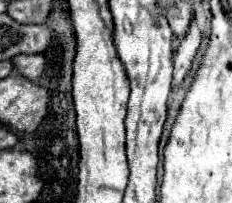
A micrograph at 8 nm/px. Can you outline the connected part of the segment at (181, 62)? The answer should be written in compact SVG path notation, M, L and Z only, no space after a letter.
M192 22L190 30L188 30L188 36L180 42L178 52L176 52L176 56L174 56L172 88L178 88L178 84L184 82L186 74L190 72L190 66L192 66L192 60L194 60L194 56L196 56L198 46L200 46L200 30L198 30L196 24Z

